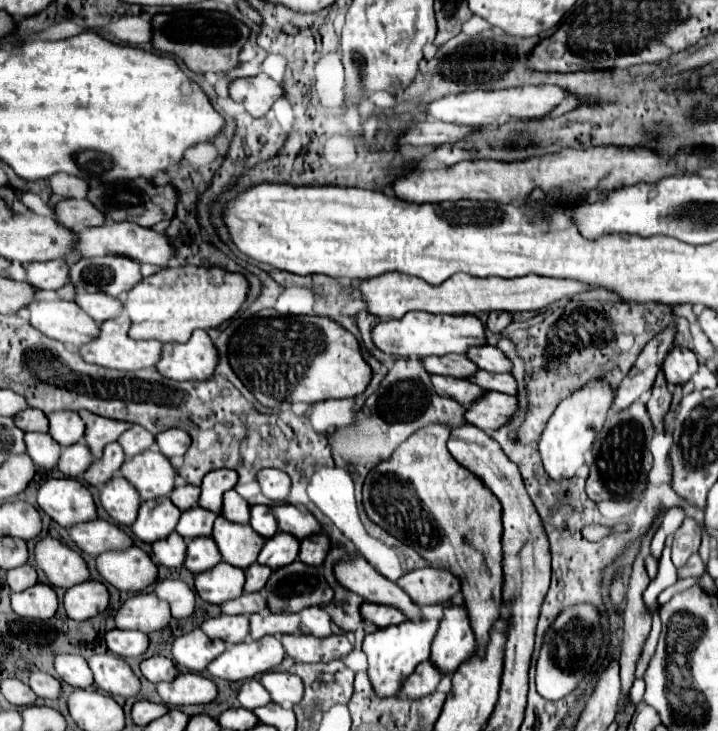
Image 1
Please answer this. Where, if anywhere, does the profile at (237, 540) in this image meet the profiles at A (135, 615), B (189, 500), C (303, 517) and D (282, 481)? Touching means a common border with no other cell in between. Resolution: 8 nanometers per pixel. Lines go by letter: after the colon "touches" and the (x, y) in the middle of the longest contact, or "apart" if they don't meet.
A: apart
B: apart
C: apart
D: apart

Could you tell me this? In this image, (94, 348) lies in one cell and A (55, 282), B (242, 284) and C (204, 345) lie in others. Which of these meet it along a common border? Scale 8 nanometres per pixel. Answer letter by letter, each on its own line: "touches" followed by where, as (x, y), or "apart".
A: apart
B: touches (141, 339)
C: touches (161, 355)

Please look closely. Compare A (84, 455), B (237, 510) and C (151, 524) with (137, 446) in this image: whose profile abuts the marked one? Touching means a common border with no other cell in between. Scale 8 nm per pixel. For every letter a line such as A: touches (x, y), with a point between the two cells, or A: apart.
A: apart
B: apart
C: apart

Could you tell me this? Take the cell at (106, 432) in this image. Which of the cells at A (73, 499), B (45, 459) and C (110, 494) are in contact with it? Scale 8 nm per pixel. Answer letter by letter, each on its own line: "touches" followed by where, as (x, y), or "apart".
A: apart
B: apart
C: apart

